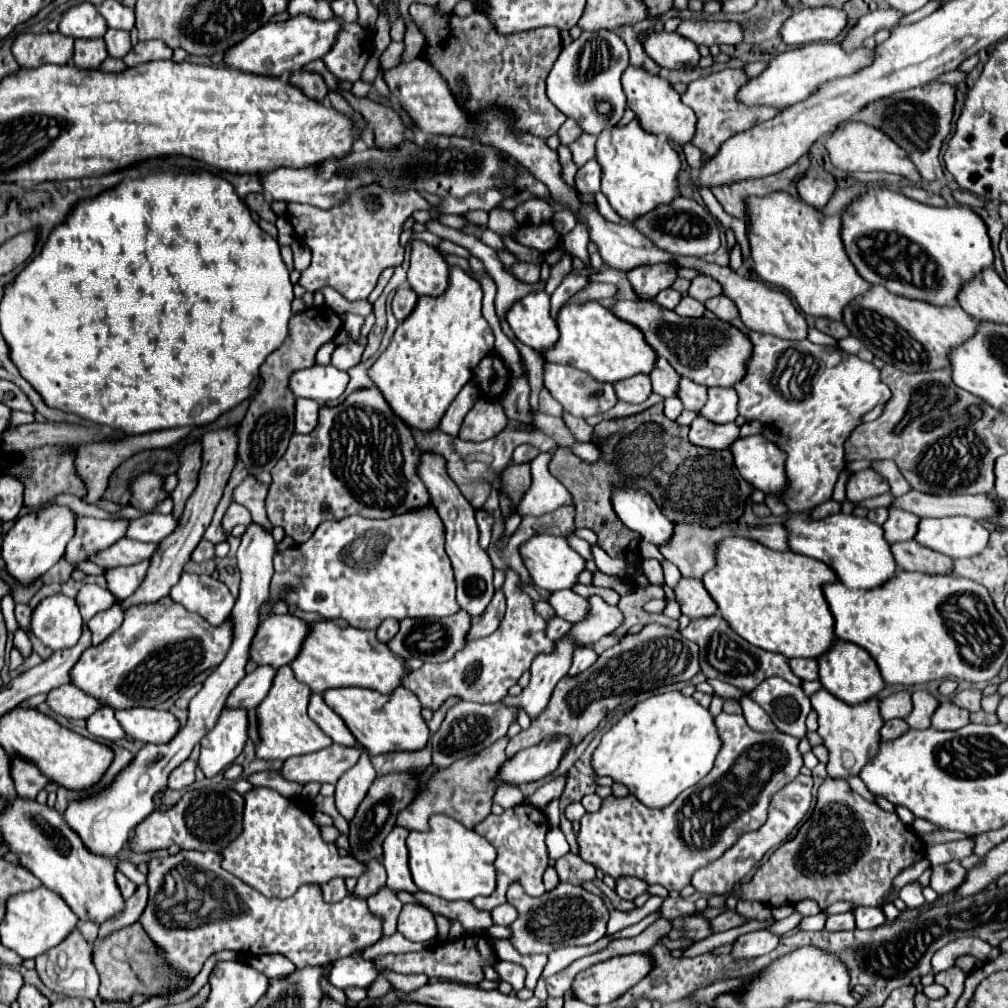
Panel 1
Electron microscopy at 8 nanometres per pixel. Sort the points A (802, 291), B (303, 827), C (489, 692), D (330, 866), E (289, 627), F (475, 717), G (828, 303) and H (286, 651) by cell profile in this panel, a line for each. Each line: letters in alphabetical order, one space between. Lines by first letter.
A G
B D
C
E H
F

